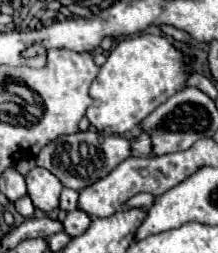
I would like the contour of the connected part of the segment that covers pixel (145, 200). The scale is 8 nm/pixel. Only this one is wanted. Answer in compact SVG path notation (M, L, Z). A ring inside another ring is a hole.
M136 193L126 201L126 205L134 205L134 207L148 207L152 203L154 203L154 197L150 193Z

